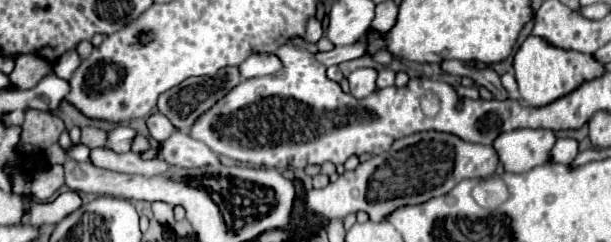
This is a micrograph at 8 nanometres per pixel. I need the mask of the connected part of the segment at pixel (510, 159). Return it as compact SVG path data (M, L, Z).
M515 129L501 133L493 141L493 149L509 173L525 173L535 165L551 161L553 131L549 129Z

